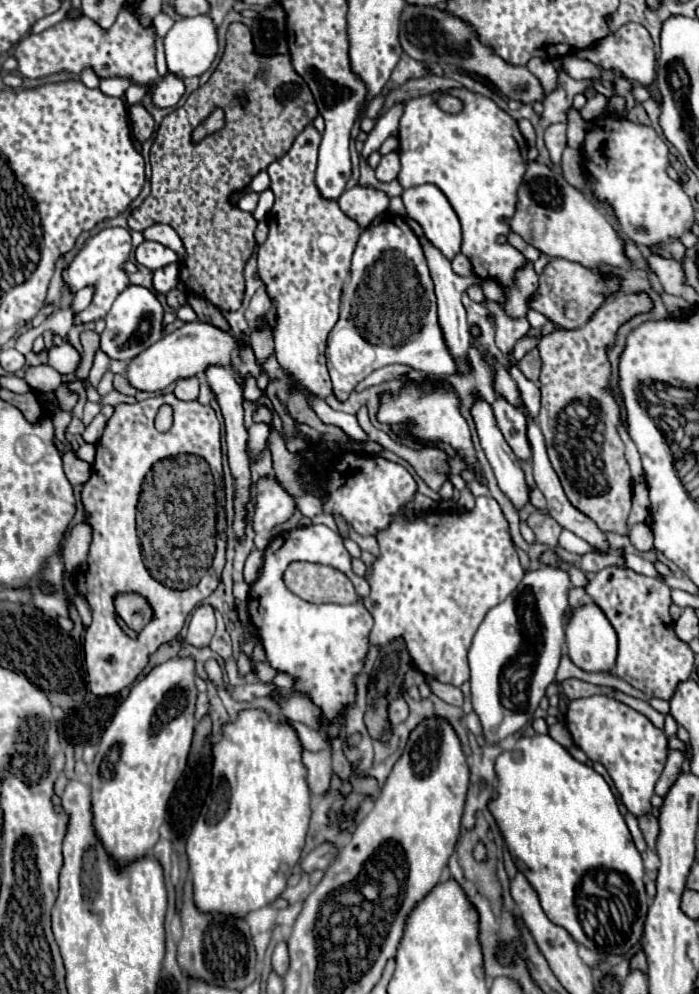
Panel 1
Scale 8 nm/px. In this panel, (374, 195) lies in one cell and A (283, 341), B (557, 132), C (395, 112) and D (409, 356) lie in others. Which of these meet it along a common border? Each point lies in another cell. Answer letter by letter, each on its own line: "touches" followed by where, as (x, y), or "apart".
A: touches (346, 215)
B: apart
C: apart
D: touches (374, 218)

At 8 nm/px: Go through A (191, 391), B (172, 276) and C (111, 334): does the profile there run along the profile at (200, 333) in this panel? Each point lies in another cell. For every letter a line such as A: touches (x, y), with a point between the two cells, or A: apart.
A: touches (186, 377)
B: apart
C: touches (146, 348)

